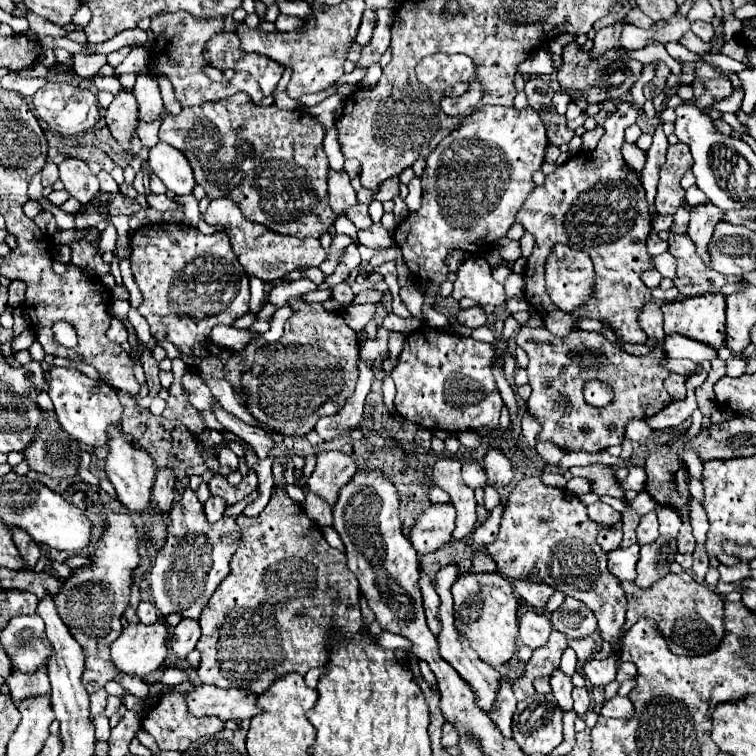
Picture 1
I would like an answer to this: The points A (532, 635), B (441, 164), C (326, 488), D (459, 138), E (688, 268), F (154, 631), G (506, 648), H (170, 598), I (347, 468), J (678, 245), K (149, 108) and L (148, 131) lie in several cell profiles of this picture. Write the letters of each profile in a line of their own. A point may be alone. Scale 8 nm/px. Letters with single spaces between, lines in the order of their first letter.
A
B D
C I
E J
F
G
H
K
L

